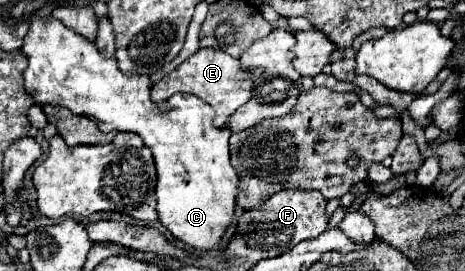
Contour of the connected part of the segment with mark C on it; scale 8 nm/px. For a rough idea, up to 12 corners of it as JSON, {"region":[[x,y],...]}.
{"region":[[55,17],[31,19],[27,91],[101,131],[143,137],[157,213],[211,251],[239,177],[215,109],[177,93],[161,113]]}

